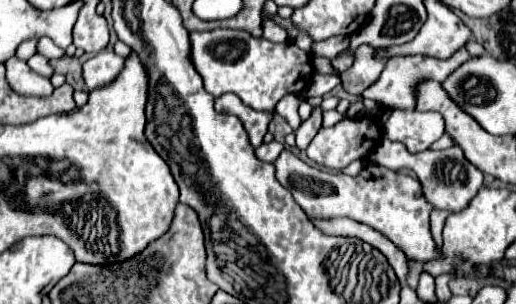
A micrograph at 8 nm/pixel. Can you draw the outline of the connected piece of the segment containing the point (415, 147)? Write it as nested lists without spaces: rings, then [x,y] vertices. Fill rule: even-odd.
[[[395,109],[385,123],[385,137],[401,141],[409,151],[425,151],[445,133],[439,113],[421,113],[417,109]]]

